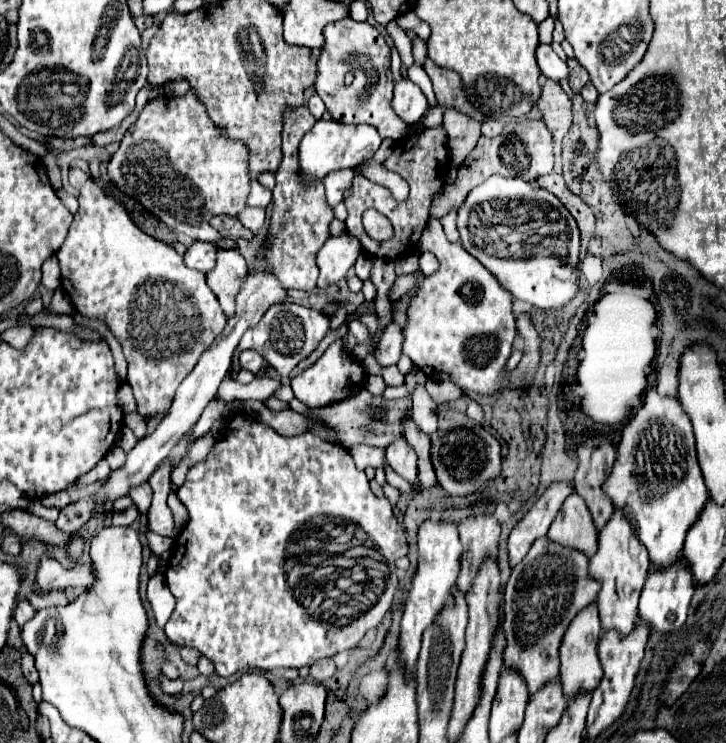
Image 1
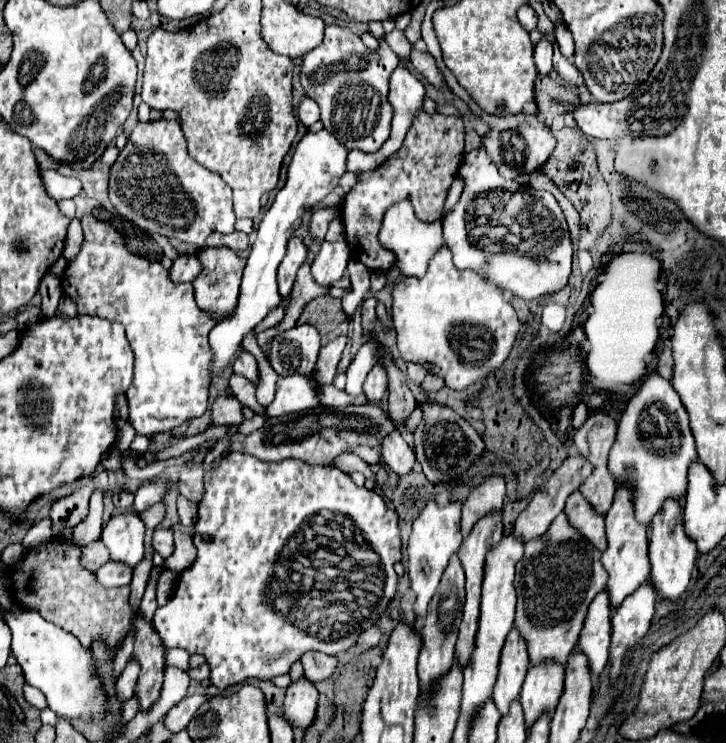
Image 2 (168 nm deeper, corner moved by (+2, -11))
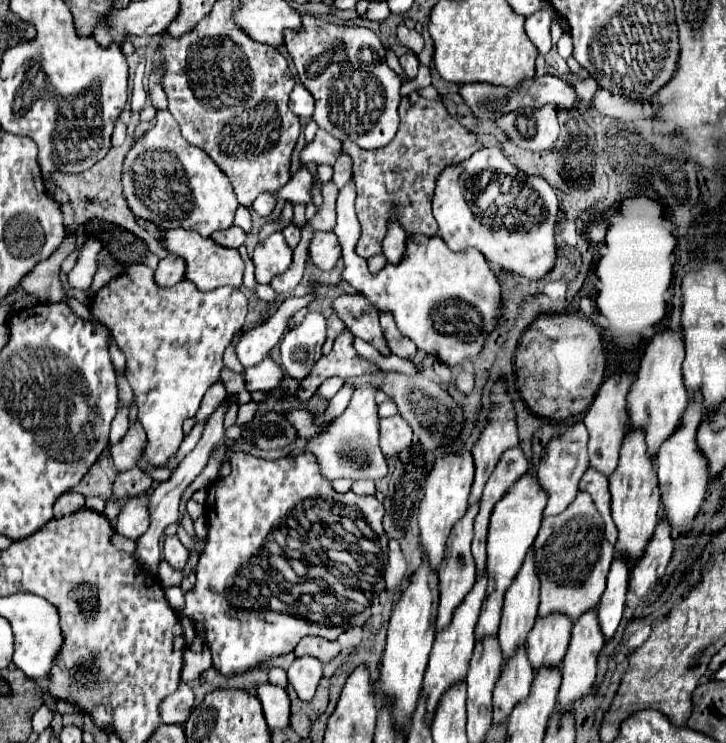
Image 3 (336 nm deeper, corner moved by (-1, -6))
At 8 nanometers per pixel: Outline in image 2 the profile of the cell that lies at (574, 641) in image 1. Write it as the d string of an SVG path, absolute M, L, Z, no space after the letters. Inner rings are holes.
M602 591L590 603L584 629L576 645L576 649L588 657L590 671L596 675L600 675L608 663L610 633L612 633L612 613L608 607L608 593Z

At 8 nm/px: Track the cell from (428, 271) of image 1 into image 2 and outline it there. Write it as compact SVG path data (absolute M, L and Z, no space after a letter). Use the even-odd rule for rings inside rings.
M398 201L384 213L378 241L384 245L384 249L394 253L394 257L396 257L394 265L406 277L422 277L426 273L426 267L428 267L428 261L432 259L432 255L444 245L440 221L436 221L436 223L418 221L412 205L408 201Z

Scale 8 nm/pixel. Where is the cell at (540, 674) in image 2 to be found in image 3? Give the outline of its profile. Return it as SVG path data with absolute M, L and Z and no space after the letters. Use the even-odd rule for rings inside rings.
M551 614L551 618L537 618L531 638L527 638L527 658L533 672L541 668L559 668L569 646L571 620L561 614Z

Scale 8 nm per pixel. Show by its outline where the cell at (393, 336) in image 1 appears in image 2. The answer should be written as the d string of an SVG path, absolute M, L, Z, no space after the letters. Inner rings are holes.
M374 365L364 381L364 395L368 401L380 401L386 389L388 389L388 379L386 379L384 367Z

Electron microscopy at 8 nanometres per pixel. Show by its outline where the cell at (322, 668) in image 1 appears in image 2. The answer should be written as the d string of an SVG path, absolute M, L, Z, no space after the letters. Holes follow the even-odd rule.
M306 651L300 661L304 665L304 675L314 683L328 679L338 663L334 655L324 655L320 651Z

